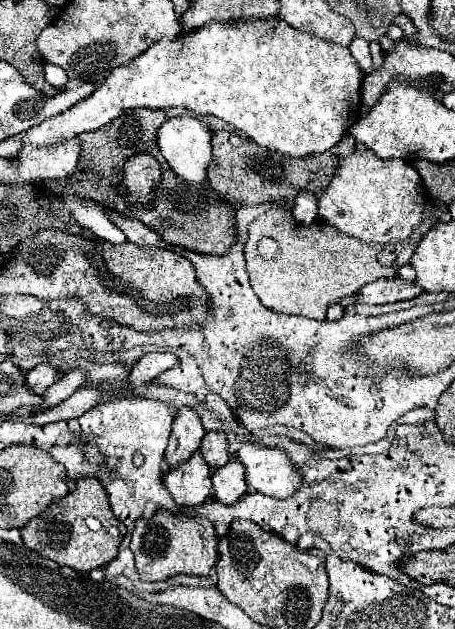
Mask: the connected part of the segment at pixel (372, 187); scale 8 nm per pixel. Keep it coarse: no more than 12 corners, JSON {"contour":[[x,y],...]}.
{"contour":[[402,159],[340,163],[318,217],[392,251],[432,201],[404,197]]}

